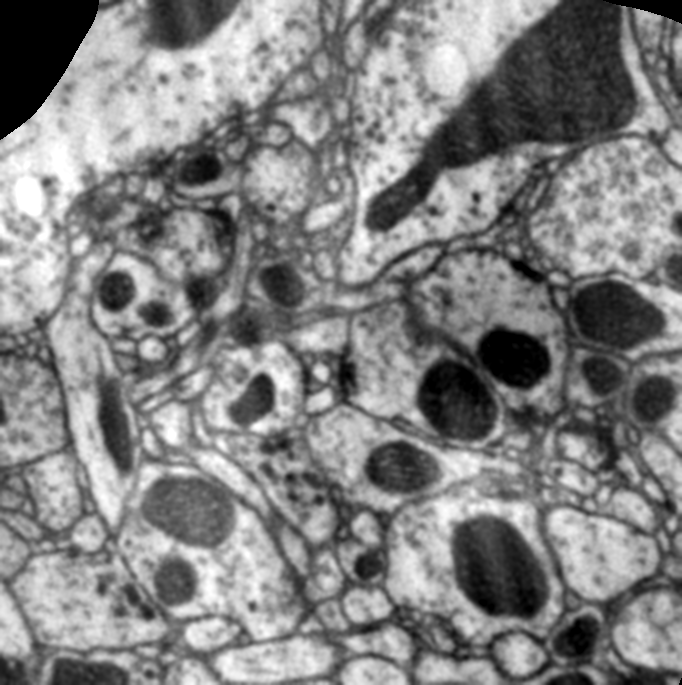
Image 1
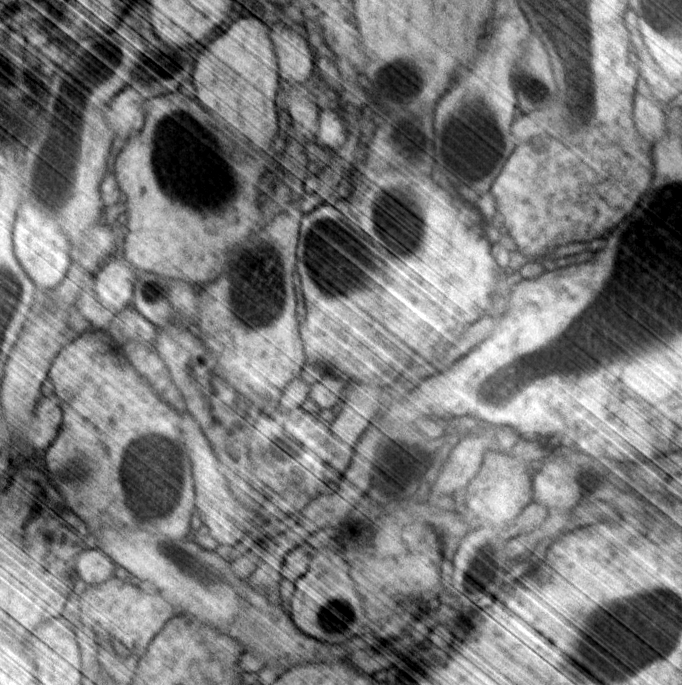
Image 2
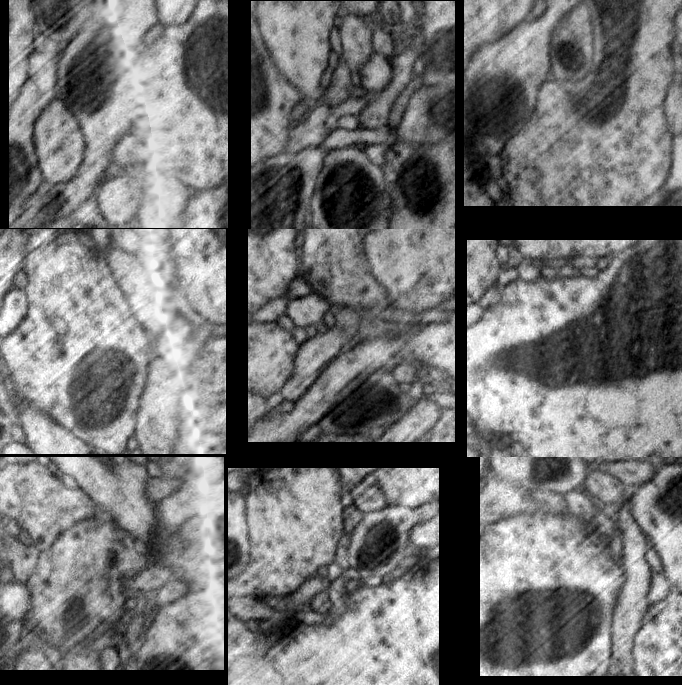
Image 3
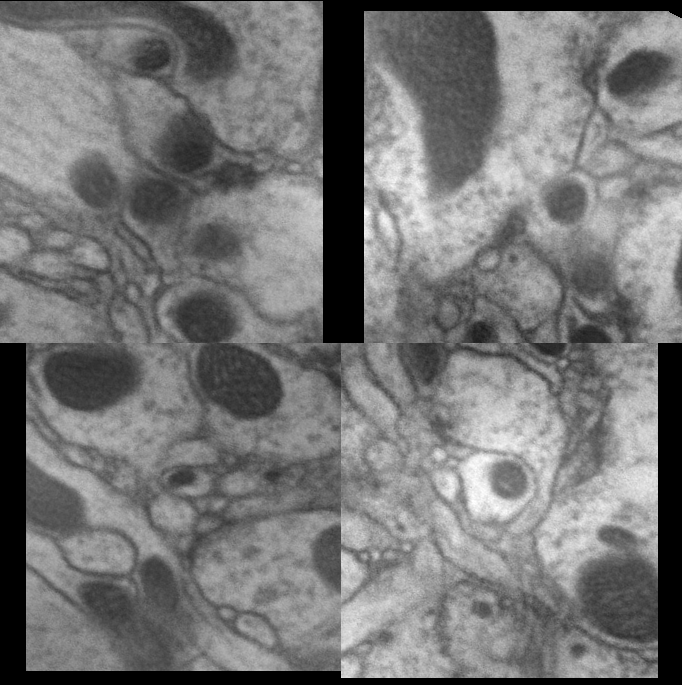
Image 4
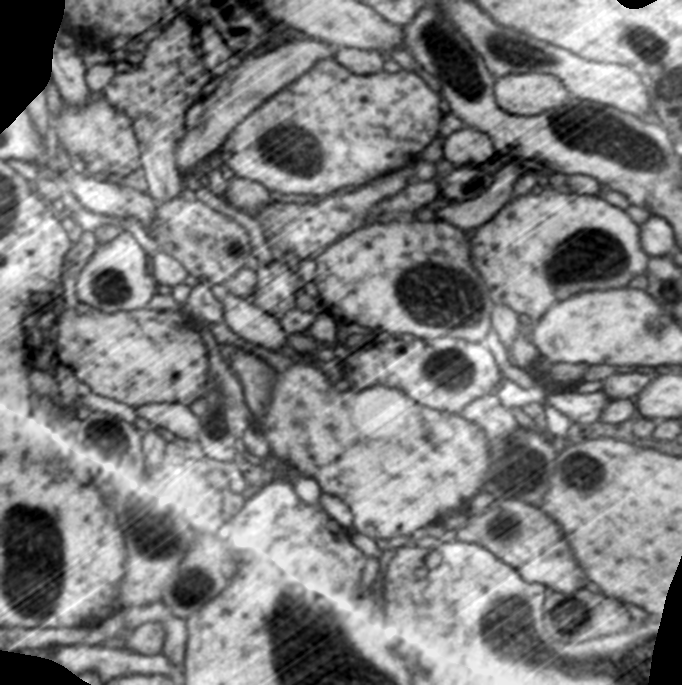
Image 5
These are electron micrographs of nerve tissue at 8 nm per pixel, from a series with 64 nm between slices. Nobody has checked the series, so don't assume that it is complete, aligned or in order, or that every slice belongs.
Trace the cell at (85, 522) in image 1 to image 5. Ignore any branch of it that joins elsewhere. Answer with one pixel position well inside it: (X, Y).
(217, 57)

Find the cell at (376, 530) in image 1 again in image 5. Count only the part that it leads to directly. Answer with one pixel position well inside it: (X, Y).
(466, 214)

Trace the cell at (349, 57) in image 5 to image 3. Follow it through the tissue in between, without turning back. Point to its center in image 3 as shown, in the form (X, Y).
(15, 308)

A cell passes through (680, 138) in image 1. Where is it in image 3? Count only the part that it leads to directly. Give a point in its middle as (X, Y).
(676, 108)

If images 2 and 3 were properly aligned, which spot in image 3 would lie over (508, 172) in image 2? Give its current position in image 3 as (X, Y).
(526, 136)

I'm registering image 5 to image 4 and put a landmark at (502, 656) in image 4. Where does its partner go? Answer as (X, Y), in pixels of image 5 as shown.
(68, 113)

